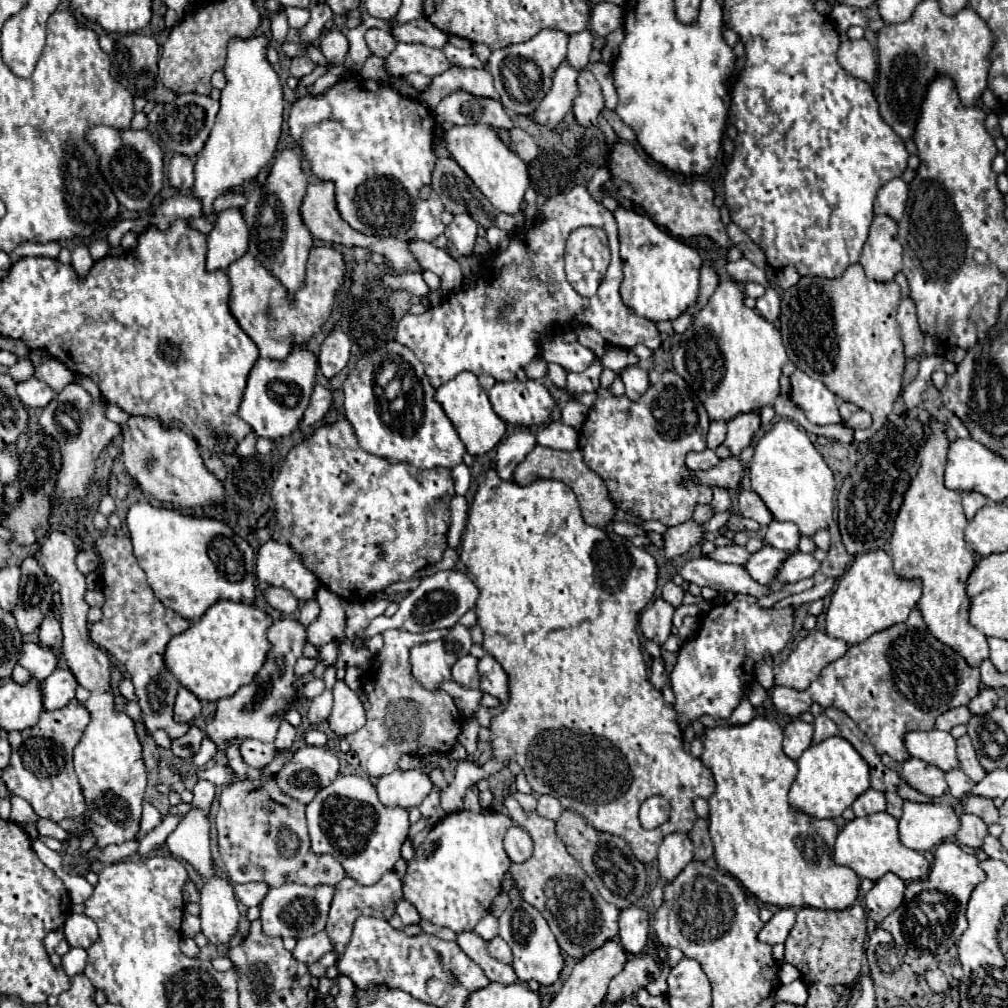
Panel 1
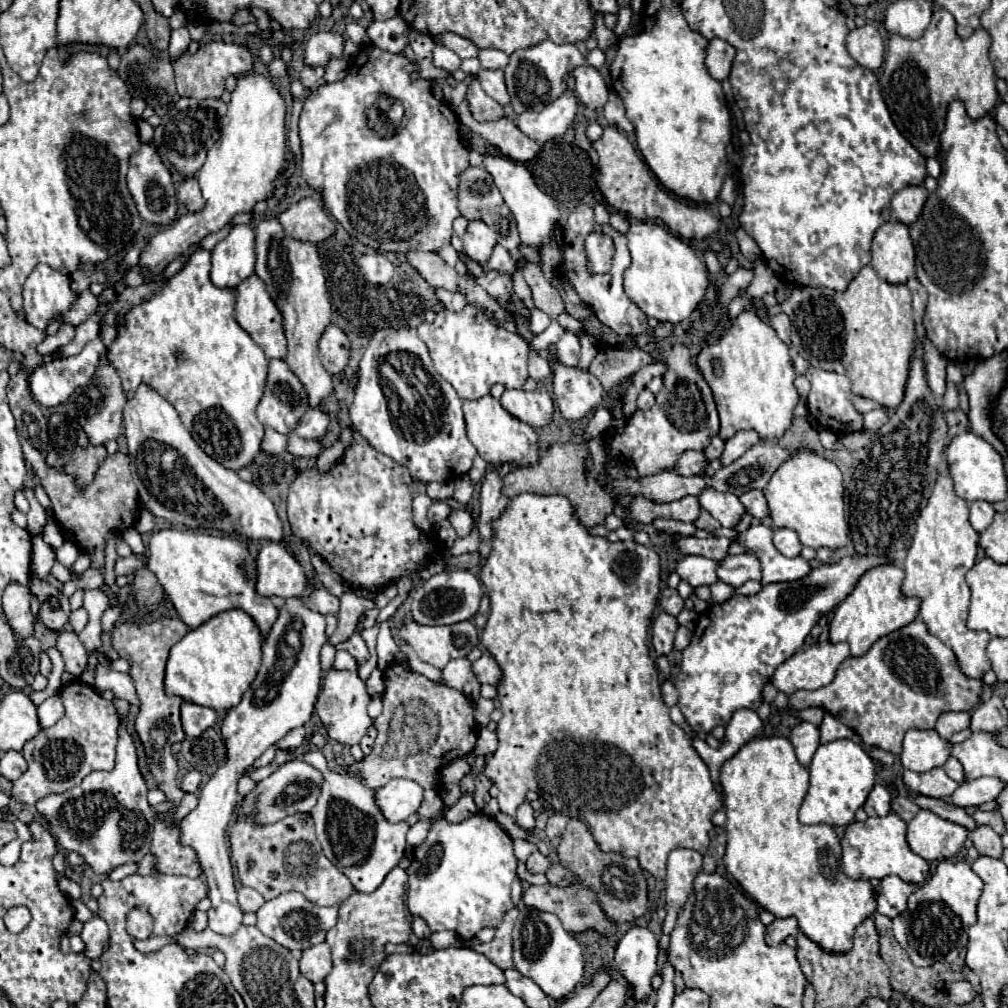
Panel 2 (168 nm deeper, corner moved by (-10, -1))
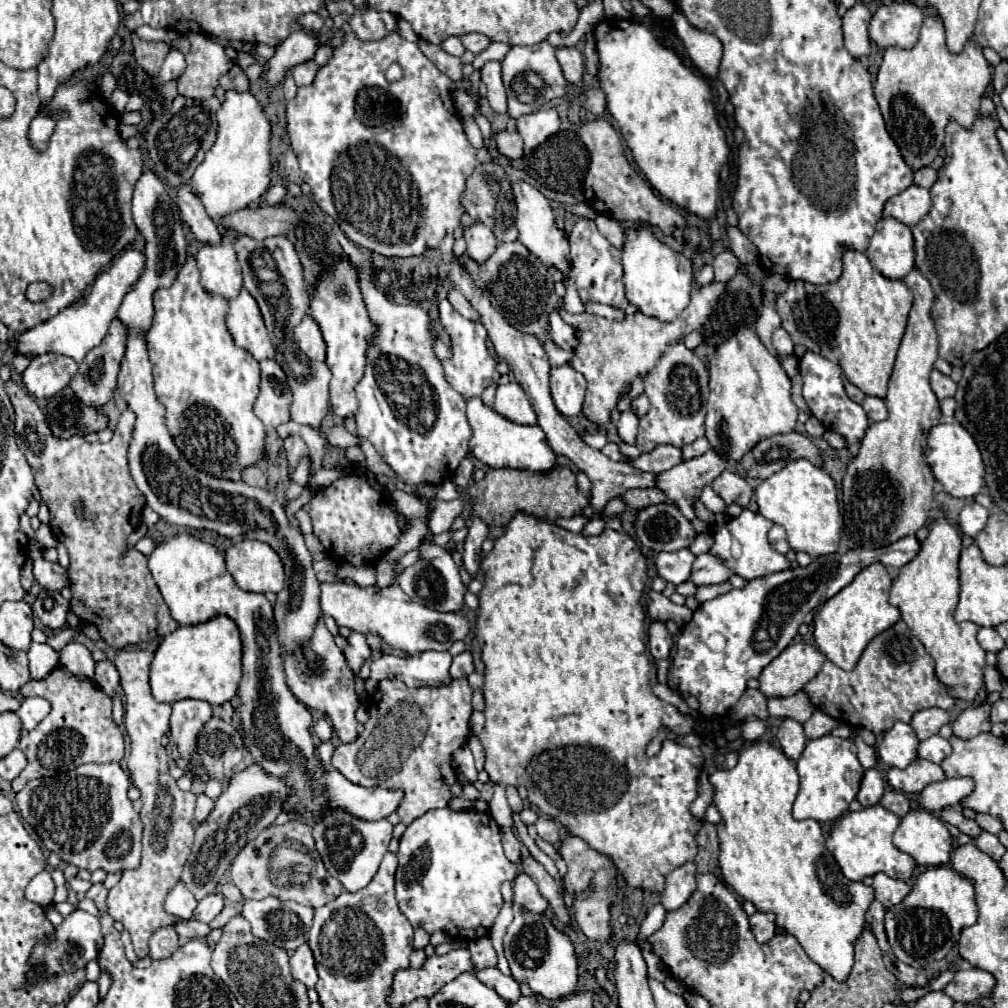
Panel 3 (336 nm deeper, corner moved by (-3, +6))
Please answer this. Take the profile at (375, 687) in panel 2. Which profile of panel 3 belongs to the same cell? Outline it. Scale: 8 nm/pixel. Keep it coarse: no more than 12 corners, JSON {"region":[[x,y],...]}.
{"region":[[382,655],[370,679],[402,679],[408,687],[448,685],[452,655]]}

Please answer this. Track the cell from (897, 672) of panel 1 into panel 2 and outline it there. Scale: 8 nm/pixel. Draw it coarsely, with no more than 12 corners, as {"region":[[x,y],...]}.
{"region":[[917,618],[791,694],[865,746],[971,712],[983,682]]}

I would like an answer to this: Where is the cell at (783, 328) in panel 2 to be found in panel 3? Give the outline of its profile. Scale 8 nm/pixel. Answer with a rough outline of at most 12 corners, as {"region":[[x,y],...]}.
{"region":[[782,327],[772,333],[780,355],[790,355],[794,343]]}

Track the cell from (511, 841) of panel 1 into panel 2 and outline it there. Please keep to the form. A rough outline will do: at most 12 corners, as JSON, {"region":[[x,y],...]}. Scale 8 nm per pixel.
{"region":[[535,852],[527,860],[531,874],[545,874],[549,870],[549,858]]}

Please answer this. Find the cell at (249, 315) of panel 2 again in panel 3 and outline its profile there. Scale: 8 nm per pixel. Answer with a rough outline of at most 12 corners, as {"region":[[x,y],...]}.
{"region":[[244,287],[226,325],[254,359],[274,359],[260,307]]}

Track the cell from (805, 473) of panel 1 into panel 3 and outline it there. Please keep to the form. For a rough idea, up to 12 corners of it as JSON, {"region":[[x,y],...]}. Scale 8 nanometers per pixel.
{"region":[[808,459],[756,487],[794,551],[838,551],[836,483]]}

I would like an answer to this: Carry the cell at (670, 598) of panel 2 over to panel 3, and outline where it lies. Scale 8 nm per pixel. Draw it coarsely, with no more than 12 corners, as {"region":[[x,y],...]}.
{"region":[[658,591],[648,593],[652,621],[672,619],[678,625],[692,619],[688,607],[674,605]]}

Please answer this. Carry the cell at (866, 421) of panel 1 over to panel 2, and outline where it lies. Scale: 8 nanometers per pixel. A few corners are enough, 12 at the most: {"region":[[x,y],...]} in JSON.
{"region":[[881,408],[867,412],[865,428],[877,430],[889,420]]}

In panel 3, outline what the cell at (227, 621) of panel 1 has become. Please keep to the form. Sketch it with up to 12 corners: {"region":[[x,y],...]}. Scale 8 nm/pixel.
{"region":[[216,615],[162,639],[156,701],[230,701],[242,679],[238,625]]}

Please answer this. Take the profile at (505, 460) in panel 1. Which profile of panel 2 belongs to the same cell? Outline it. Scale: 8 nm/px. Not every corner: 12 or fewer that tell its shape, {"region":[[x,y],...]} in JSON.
{"region":[[497,470],[485,476],[479,510],[481,540],[491,540],[491,522],[509,498],[501,494]]}

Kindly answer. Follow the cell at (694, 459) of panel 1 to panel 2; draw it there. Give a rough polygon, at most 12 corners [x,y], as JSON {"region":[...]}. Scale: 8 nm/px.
{"region":[[687,450],[671,472],[695,476],[705,466],[705,454]]}

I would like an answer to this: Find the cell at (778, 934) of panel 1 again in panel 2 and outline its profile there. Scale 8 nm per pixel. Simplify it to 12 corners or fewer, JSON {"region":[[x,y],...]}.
{"region":[[795,918],[773,920],[765,930],[767,946],[799,934]]}

